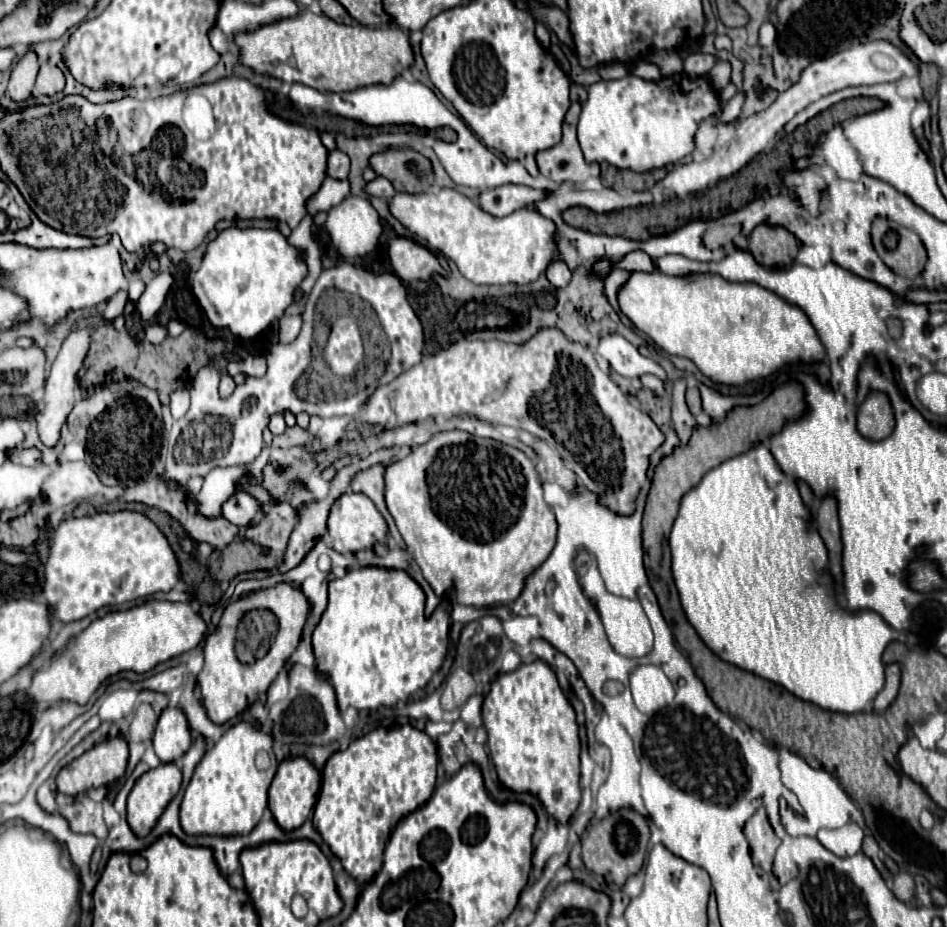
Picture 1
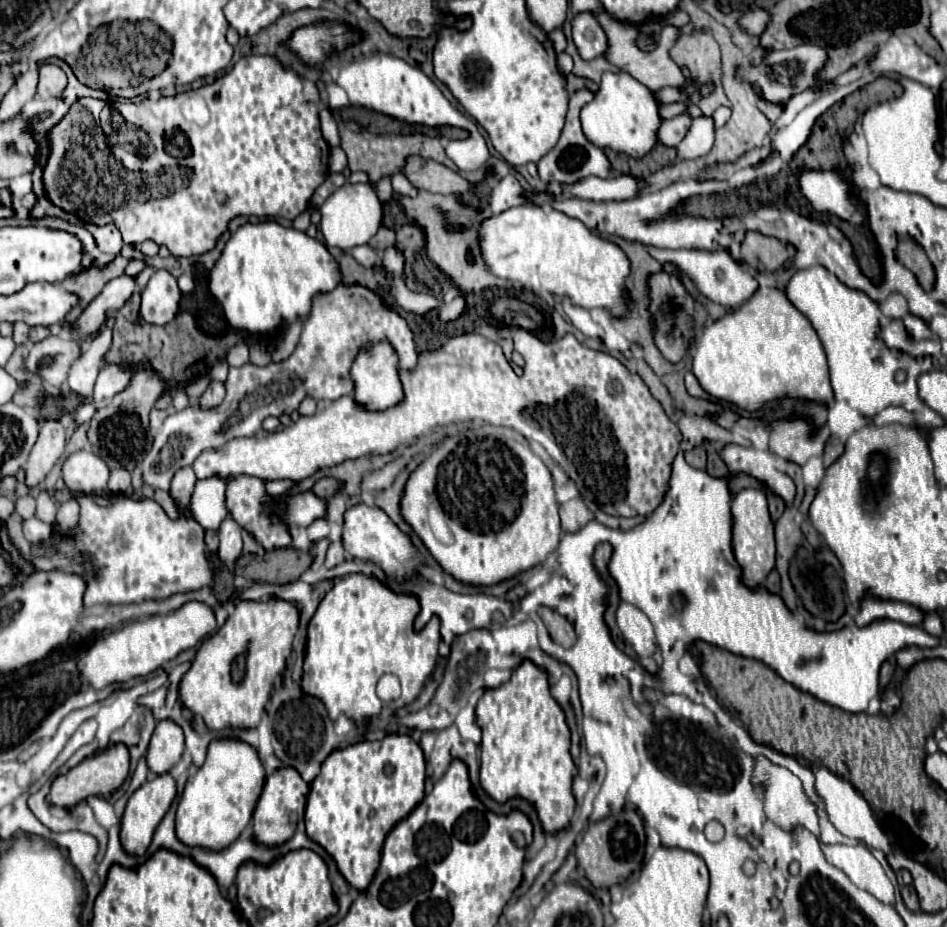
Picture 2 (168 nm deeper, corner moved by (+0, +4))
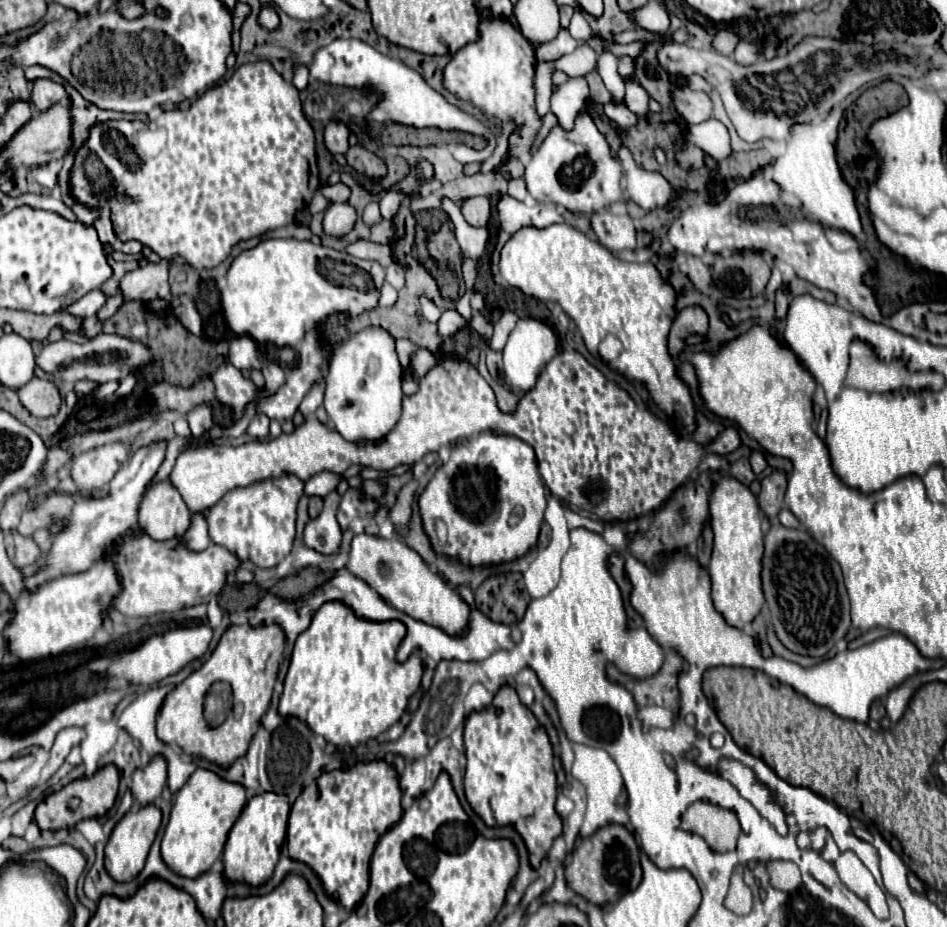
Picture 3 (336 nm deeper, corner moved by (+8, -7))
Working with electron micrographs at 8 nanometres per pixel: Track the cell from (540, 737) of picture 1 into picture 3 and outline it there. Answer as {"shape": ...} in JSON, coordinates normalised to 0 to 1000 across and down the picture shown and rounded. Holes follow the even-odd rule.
{"shape":[[[531,740],[521,759],[508,768],[497,768],[491,777],[491,816],[493,816],[493,831],[491,831],[491,859],[502,878],[508,880],[512,891],[535,891],[540,889],[548,902],[554,906],[559,919],[561,936],[569,936],[571,928],[578,923],[584,906],[592,902],[592,882],[586,876],[586,859],[588,859],[588,841],[584,831],[584,807],[569,783],[565,772],[559,764],[548,757],[546,746],[540,740]]]}

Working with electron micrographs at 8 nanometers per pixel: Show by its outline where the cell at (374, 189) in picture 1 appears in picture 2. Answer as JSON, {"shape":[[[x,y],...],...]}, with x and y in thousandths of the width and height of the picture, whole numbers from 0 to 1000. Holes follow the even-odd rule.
{"shape":[[[426,187],[413,189],[413,197],[415,197],[415,206],[419,206],[423,210],[438,210],[440,208],[440,204],[430,195],[430,191]]]}

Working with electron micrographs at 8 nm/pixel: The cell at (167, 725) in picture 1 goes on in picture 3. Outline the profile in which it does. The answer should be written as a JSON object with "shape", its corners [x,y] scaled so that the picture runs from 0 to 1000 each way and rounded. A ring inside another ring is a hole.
{"shape":[[[166,816],[151,831],[140,833],[138,857],[149,869],[162,867],[164,861],[170,859],[174,844],[176,844],[176,826],[174,826],[172,818]]]}

